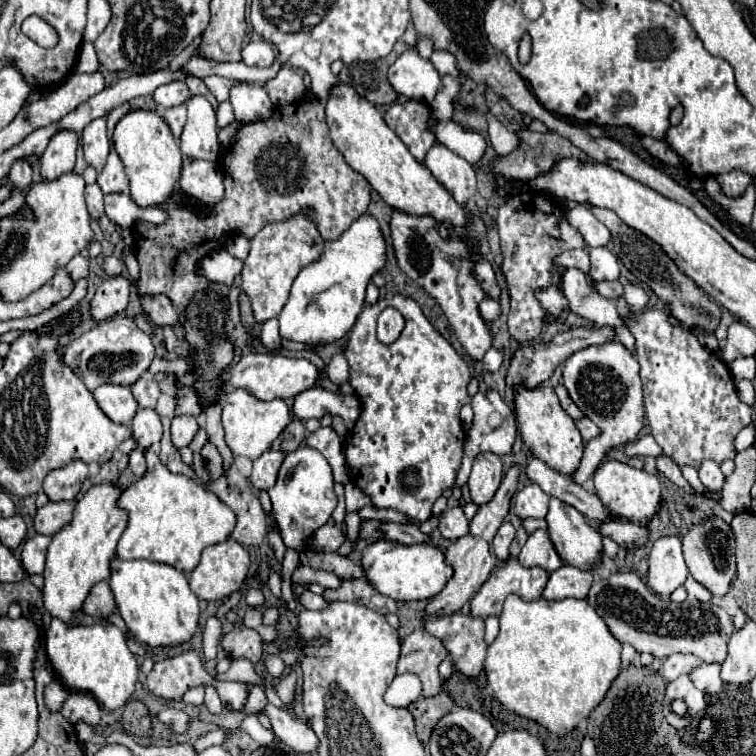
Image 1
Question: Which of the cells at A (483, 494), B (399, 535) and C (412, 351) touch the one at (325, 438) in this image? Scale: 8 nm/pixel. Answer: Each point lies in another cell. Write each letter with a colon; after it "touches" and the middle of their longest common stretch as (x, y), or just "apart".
A: apart
B: apart
C: touches (345, 459)

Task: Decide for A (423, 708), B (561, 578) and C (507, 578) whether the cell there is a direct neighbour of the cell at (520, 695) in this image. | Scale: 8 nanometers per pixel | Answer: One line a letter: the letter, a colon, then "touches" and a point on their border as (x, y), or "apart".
A: apart
B: touches (563, 598)
C: touches (520, 598)

